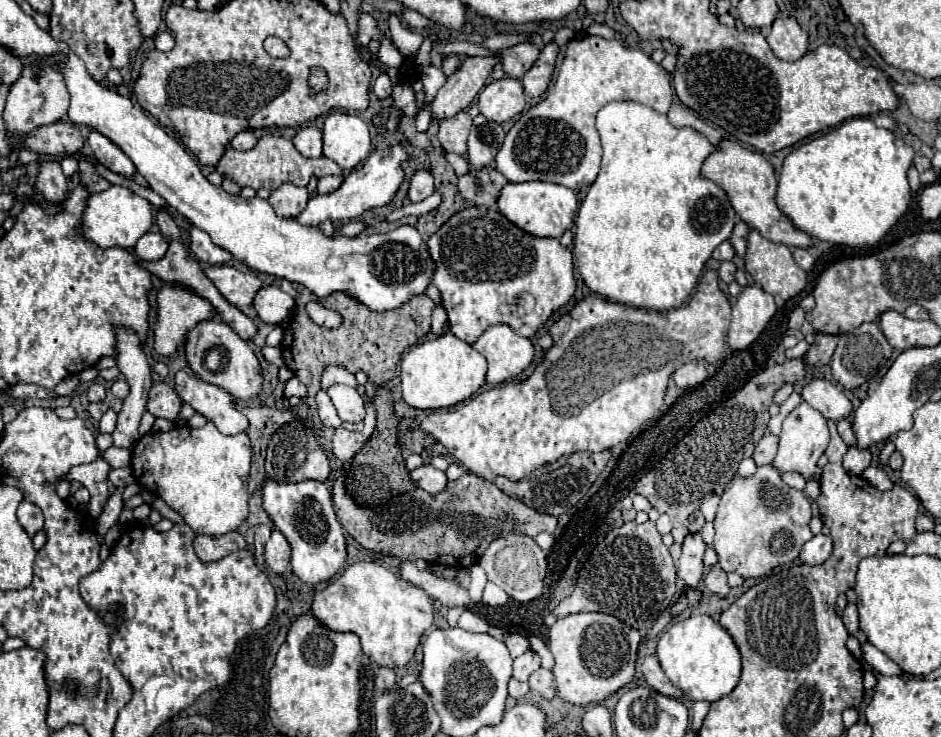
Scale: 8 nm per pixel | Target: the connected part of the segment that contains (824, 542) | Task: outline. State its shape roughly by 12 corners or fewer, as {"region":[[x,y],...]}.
{"region":[[817,534],[805,542],[799,558],[817,566],[831,556],[831,538]]}

